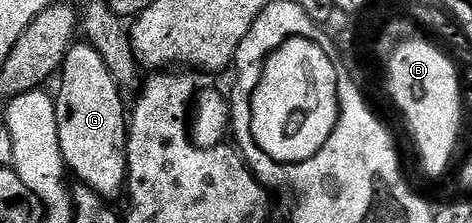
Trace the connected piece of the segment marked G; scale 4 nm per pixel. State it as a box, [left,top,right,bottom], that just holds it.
[55,43,129,199]

